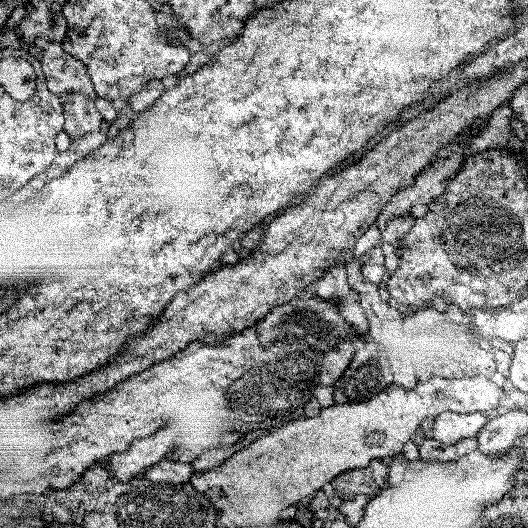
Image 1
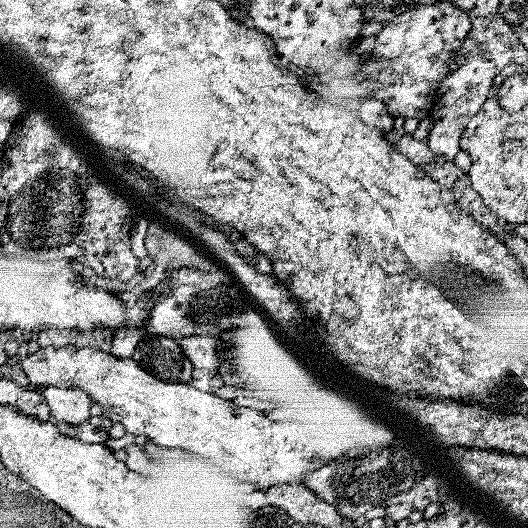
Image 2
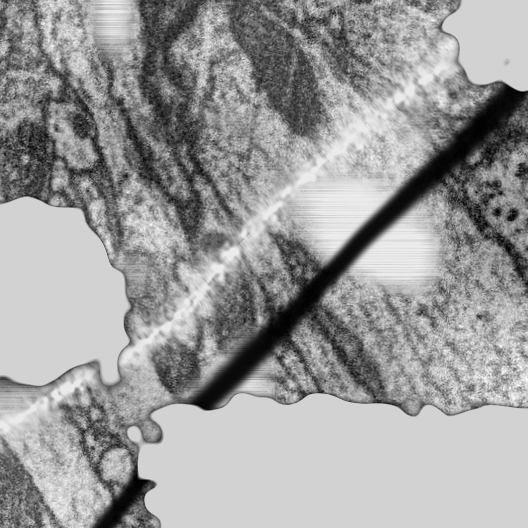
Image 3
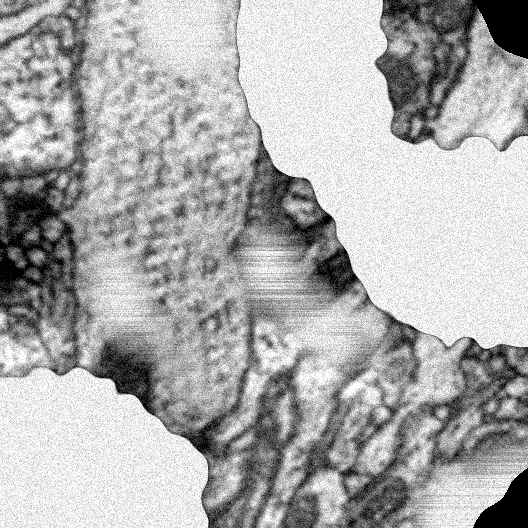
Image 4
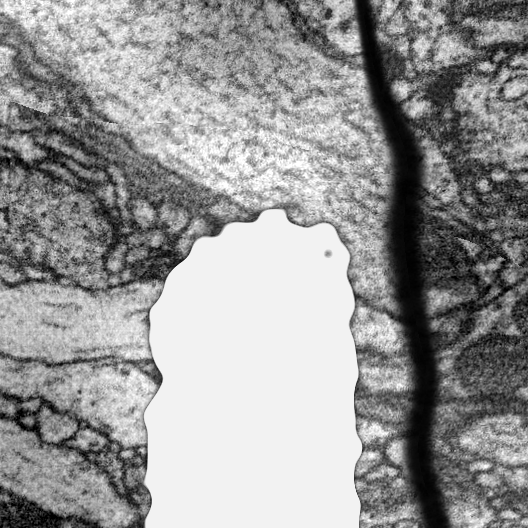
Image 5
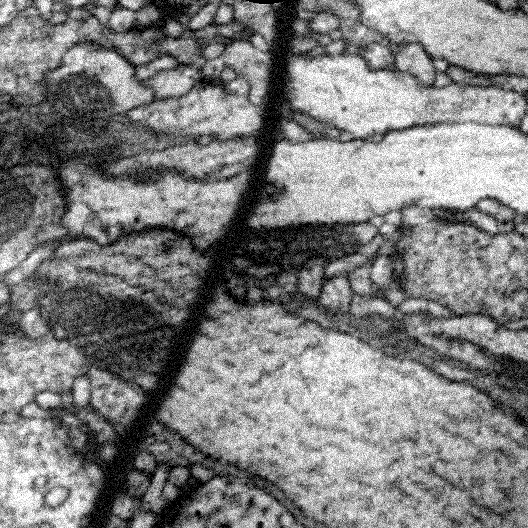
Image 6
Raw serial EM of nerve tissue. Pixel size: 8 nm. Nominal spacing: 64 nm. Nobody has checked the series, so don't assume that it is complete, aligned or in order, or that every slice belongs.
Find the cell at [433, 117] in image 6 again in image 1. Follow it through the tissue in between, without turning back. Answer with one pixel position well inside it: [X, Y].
[297, 460]

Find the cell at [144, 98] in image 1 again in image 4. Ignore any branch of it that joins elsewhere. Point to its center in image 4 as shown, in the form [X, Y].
[53, 228]

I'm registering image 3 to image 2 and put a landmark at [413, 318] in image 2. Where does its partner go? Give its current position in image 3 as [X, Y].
[234, 96]

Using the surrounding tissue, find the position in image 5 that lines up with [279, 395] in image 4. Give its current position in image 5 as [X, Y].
[371, 351]

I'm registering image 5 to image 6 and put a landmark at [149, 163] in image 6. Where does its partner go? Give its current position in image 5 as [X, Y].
[403, 380]

